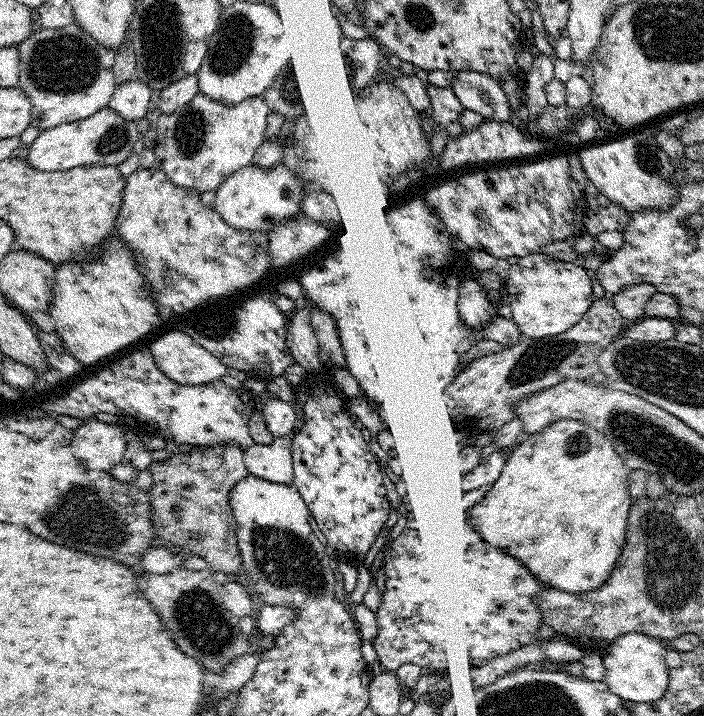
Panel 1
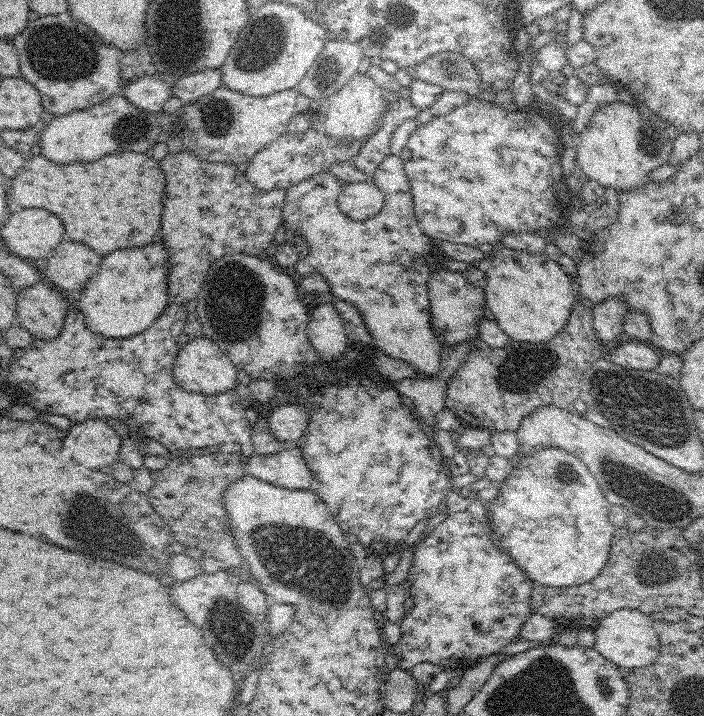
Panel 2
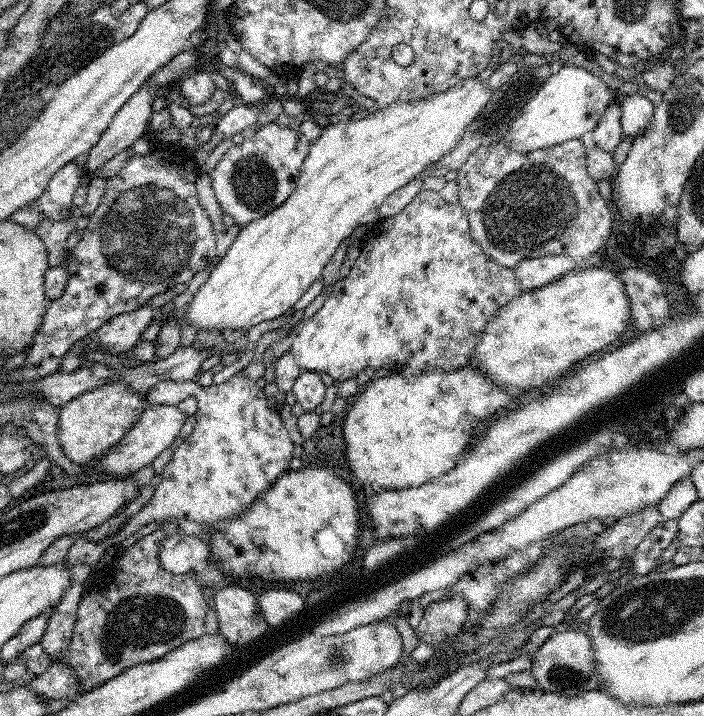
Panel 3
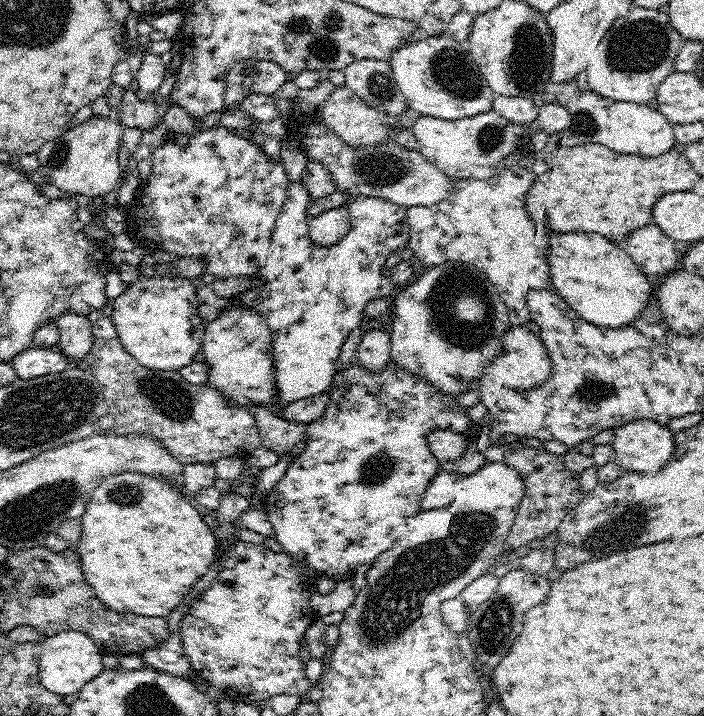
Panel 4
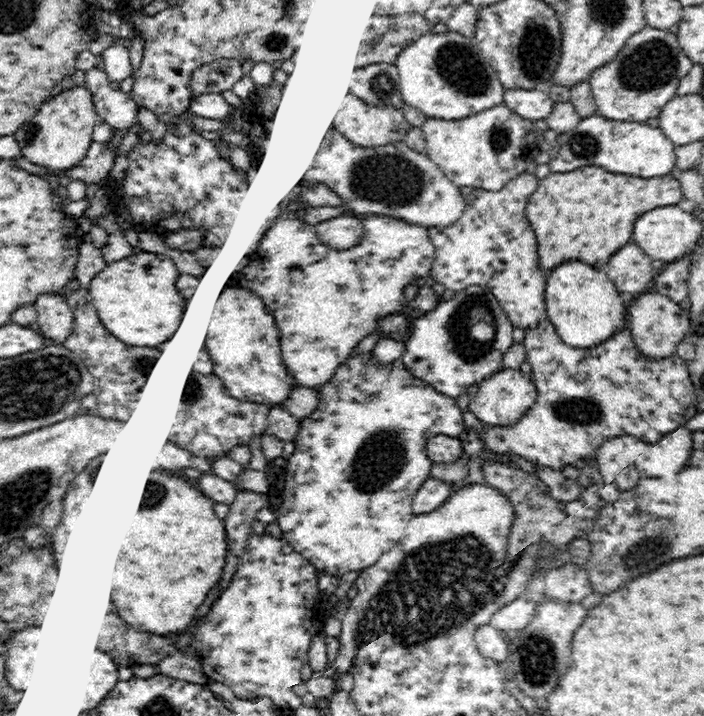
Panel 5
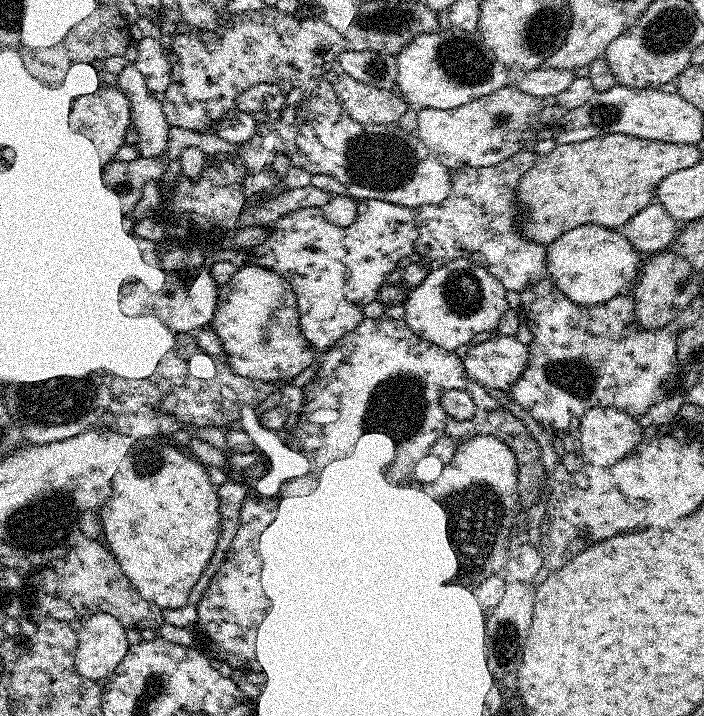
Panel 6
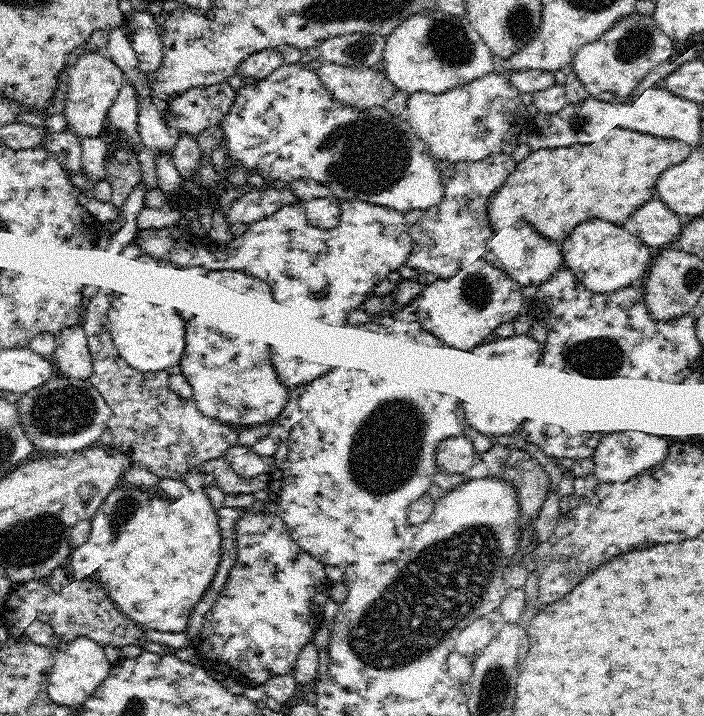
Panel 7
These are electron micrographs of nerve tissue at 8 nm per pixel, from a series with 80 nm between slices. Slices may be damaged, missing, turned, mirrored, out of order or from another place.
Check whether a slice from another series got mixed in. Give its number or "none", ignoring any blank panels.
3

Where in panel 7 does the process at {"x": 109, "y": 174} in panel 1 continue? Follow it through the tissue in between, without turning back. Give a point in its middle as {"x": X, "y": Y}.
{"x": 604, "y": 173}

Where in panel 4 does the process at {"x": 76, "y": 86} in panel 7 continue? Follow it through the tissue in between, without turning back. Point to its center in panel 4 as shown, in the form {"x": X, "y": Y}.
{"x": 87, "y": 160}

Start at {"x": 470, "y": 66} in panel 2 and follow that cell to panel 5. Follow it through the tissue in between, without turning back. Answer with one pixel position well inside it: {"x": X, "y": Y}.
{"x": 216, "y": 78}

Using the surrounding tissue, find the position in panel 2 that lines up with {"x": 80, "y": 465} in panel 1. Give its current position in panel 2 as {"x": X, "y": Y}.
{"x": 75, "y": 465}

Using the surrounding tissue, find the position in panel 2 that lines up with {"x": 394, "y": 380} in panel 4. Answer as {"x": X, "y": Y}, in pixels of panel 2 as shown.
{"x": 314, "y": 359}

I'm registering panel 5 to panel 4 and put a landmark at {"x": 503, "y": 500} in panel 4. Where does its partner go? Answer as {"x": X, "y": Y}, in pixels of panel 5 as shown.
{"x": 487, "y": 528}

